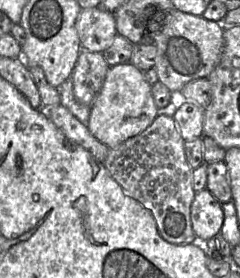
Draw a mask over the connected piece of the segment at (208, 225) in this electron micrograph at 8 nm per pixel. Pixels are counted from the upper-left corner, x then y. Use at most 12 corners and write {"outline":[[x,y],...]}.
{"outline":[[207,188],[195,194],[190,215],[197,237],[220,233],[222,204]]}

